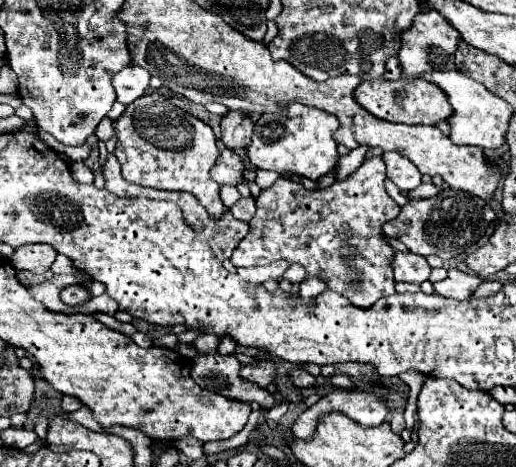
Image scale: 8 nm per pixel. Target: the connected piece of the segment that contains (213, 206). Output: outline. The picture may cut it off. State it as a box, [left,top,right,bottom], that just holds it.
[115,93,225,217]

